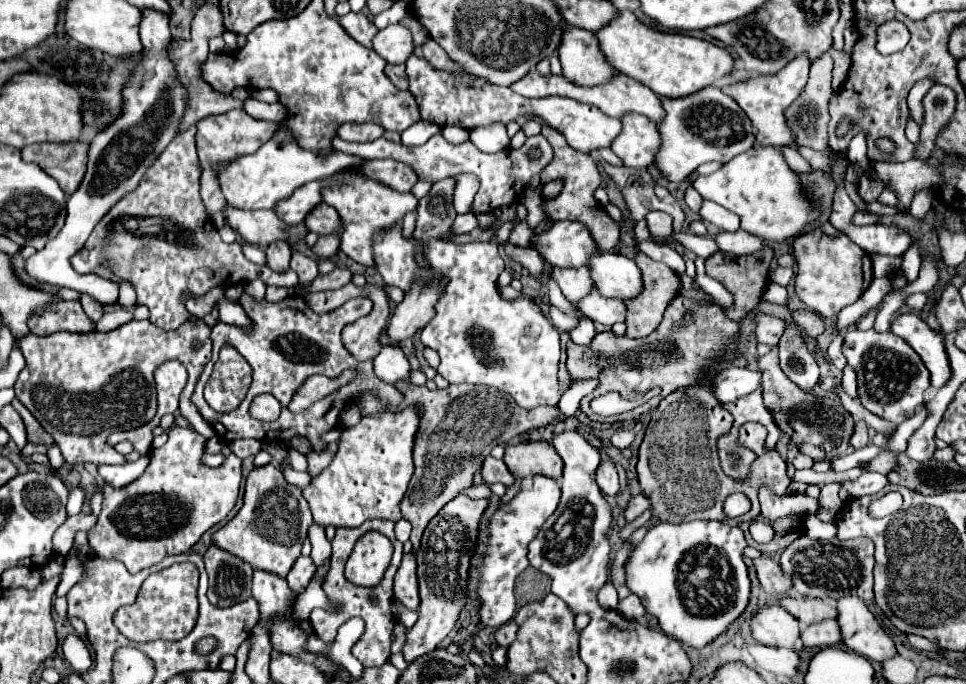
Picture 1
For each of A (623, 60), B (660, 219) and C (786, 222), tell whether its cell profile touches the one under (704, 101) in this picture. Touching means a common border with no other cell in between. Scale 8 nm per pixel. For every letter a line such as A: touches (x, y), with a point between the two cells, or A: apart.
A: touches (688, 94)
B: apart
C: touches (738, 154)

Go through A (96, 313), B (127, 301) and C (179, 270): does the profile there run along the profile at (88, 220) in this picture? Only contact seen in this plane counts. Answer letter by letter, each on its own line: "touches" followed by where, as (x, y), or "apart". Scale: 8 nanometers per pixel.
A: touches (95, 300)
B: touches (118, 293)
C: touches (105, 215)

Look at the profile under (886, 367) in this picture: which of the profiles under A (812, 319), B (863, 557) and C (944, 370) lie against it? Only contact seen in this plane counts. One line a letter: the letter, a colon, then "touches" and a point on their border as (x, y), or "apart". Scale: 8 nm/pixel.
A: apart
B: apart
C: touches (915, 352)

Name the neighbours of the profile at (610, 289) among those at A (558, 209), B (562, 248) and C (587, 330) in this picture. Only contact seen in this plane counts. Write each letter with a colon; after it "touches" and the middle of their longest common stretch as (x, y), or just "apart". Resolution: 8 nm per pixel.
A: touches (607, 251)
B: touches (591, 258)
C: apart

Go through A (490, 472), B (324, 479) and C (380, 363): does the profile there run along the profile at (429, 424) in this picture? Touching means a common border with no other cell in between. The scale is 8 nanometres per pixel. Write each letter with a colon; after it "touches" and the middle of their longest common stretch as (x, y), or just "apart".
A: touches (482, 463)
B: touches (412, 455)
C: touches (403, 382)

